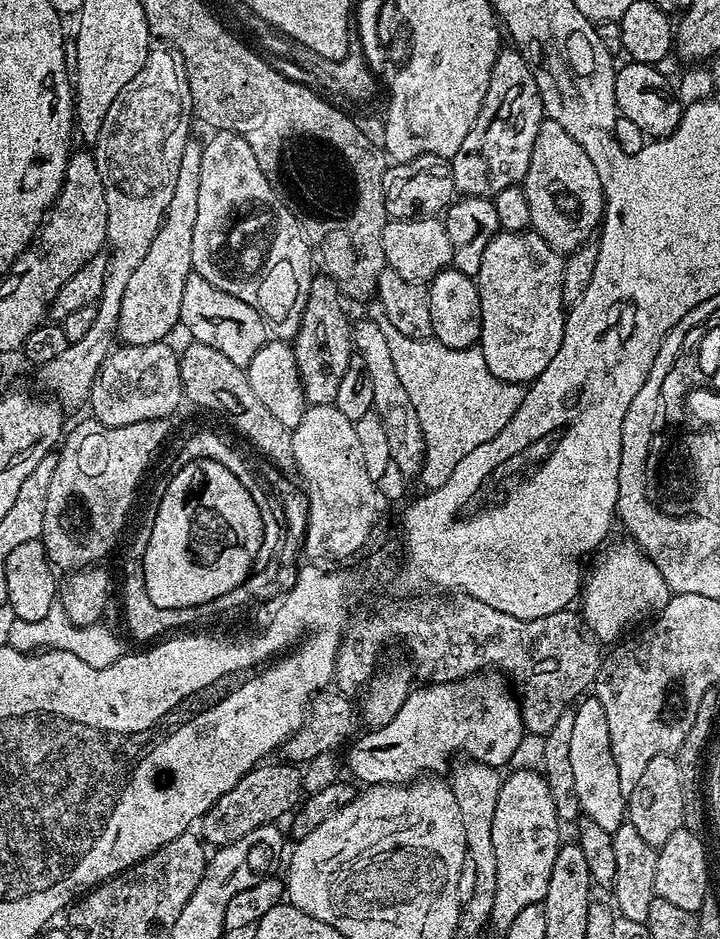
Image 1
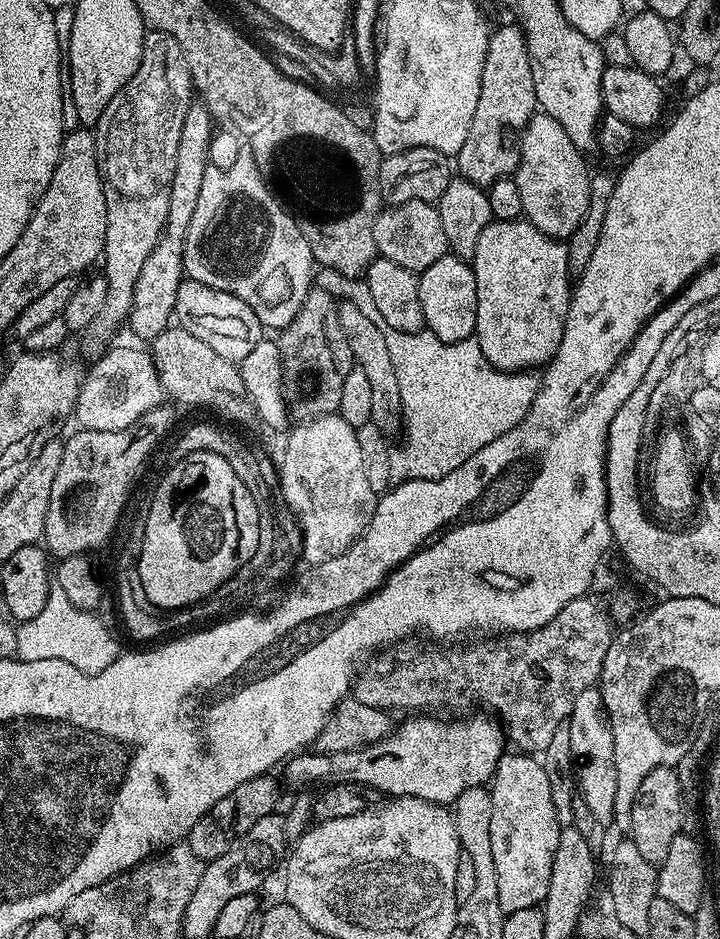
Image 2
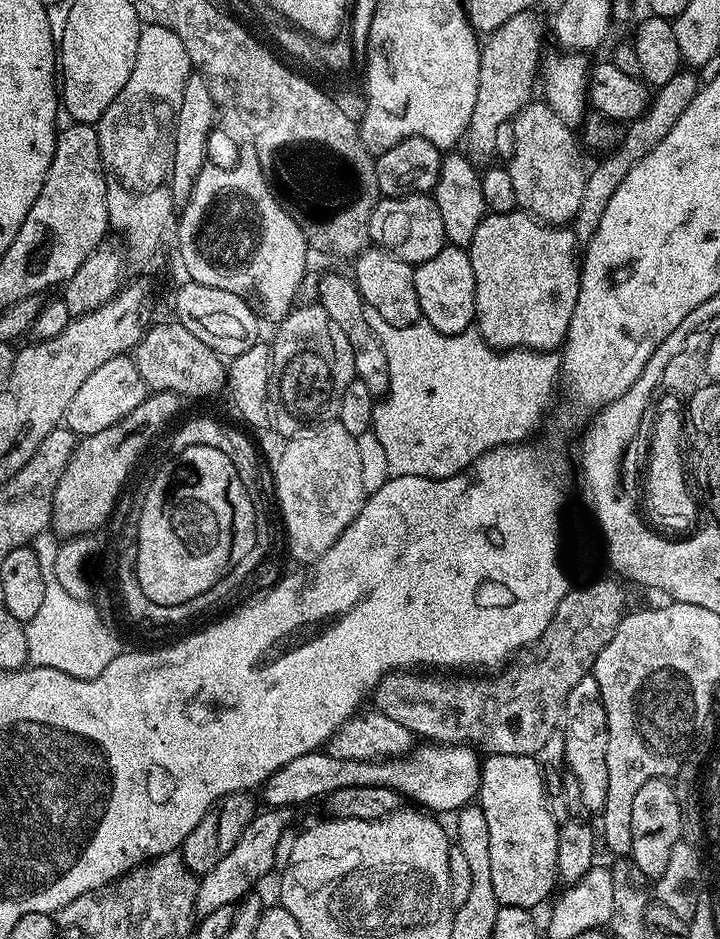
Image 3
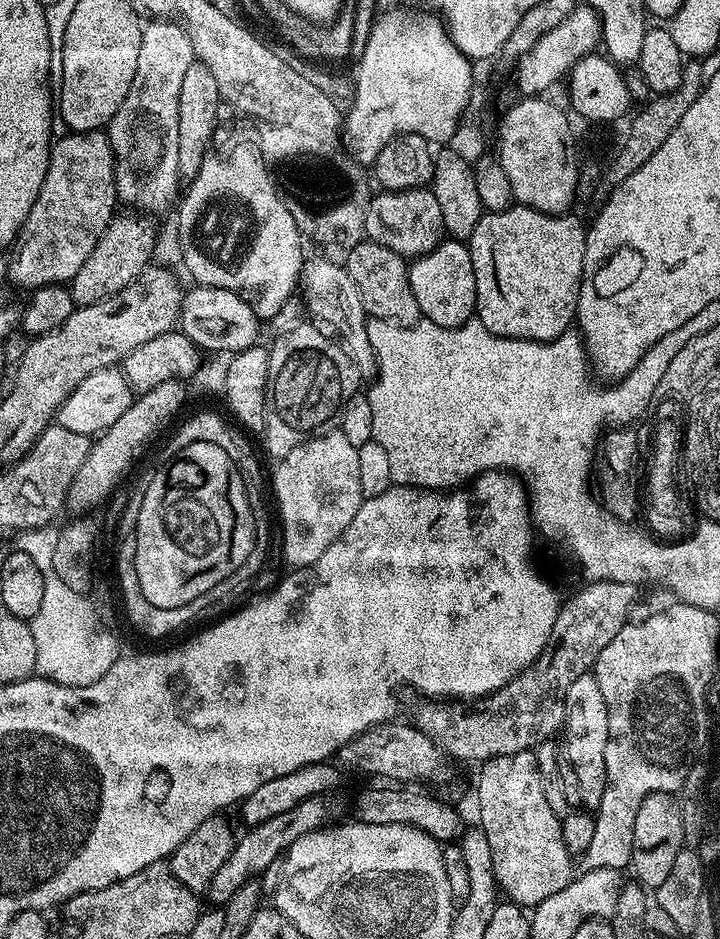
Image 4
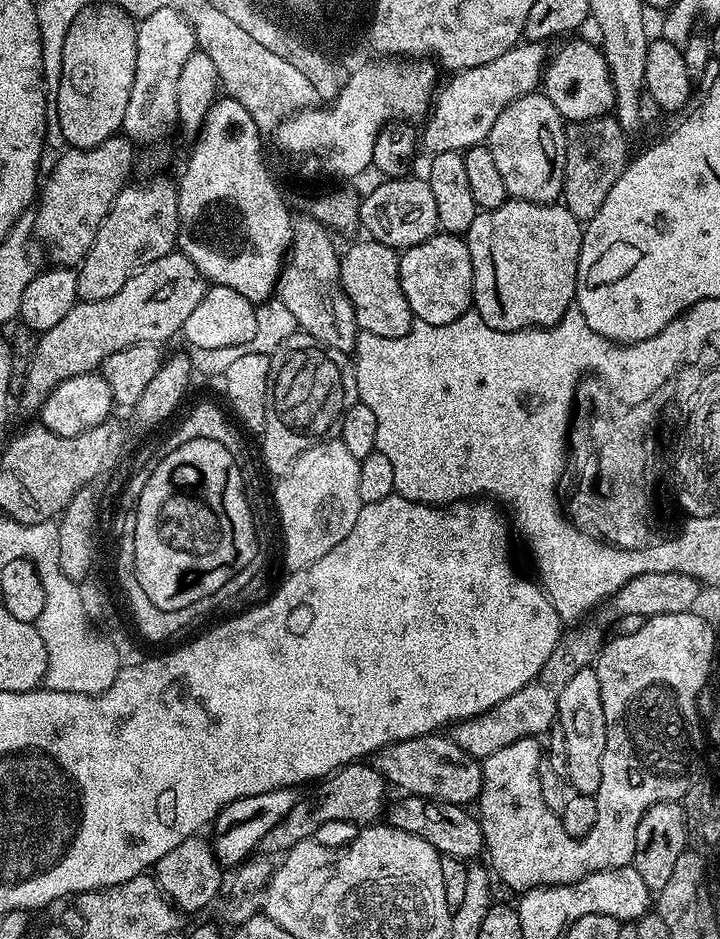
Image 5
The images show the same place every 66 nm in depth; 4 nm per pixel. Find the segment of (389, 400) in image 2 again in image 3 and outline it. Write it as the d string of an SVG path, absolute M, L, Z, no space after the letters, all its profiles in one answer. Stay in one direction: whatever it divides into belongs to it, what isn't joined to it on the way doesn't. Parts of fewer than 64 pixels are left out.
M344 276L322 277L318 303L324 307L326 314L330 314L338 331L346 334L346 338L350 342L356 367L355 379L366 382L366 386L370 386L372 397L383 397L388 391L390 382L390 370L386 366L386 350L370 326L369 313L366 311L366 305L360 296L360 291L356 289L355 283L349 277L347 280Z

